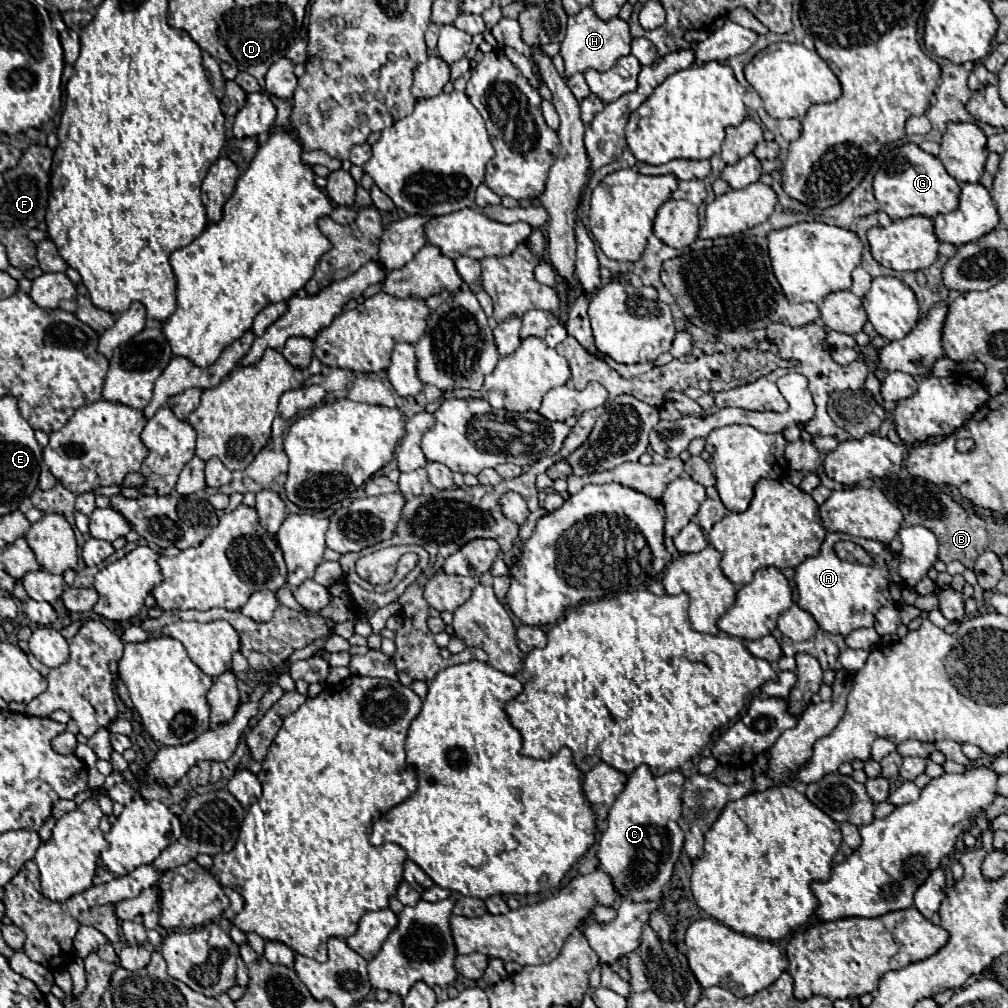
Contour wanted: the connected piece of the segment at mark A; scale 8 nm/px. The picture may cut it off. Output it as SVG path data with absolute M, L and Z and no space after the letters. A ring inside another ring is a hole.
M841 532L827 534L819 556L807 558L803 564L799 564L795 568L793 580L797 586L799 608L809 612L825 632L841 636L849 636L853 630L863 626L873 626L873 618L879 608L897 606L901 602L903 588L901 578L897 574L897 554L893 554L889 546L873 540L859 540ZM841 540L853 542L861 546L865 552L871 552L871 564L841 560L835 552L835 544Z

